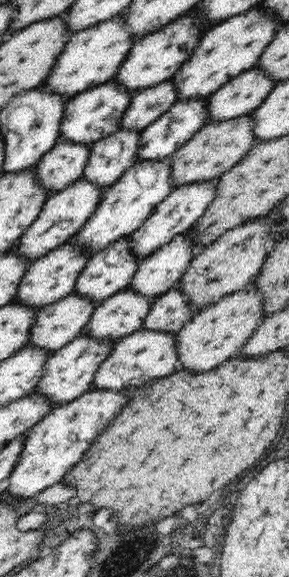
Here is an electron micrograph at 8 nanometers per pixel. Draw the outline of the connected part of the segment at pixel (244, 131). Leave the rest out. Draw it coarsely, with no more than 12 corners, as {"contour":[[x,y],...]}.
{"contour":[[251,113],[207,122],[170,157],[174,188],[218,179],[256,144]]}

